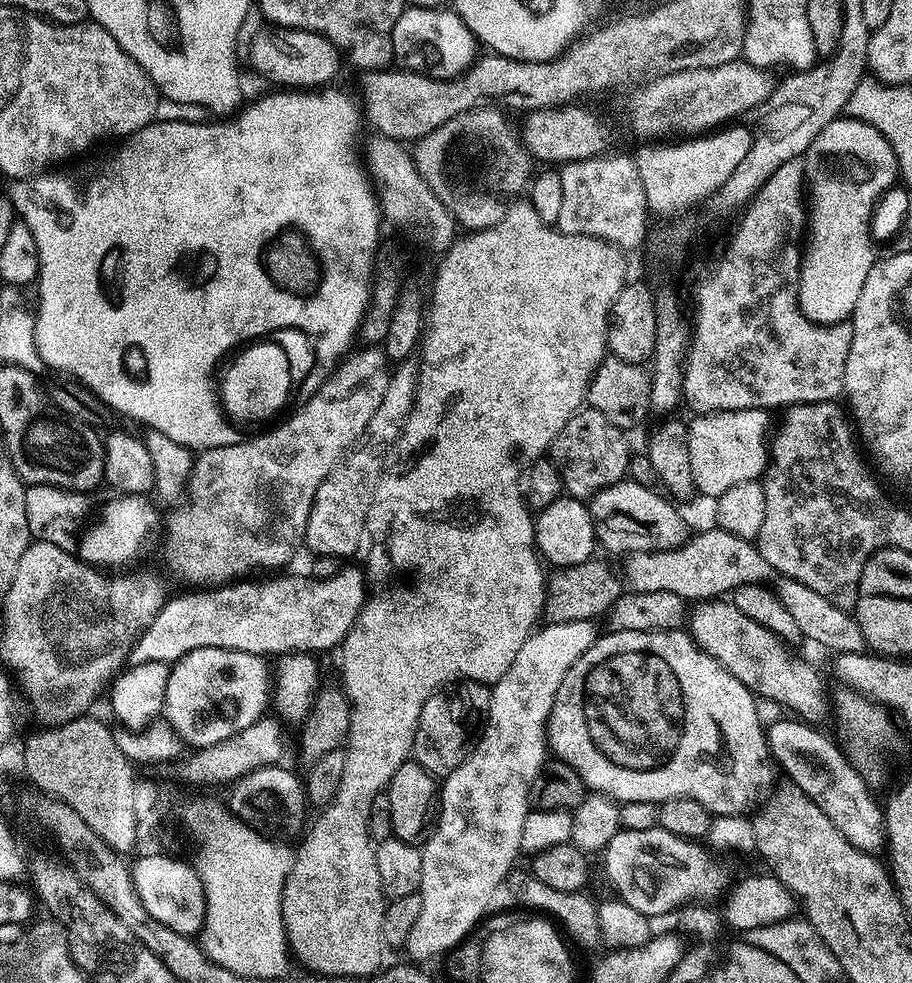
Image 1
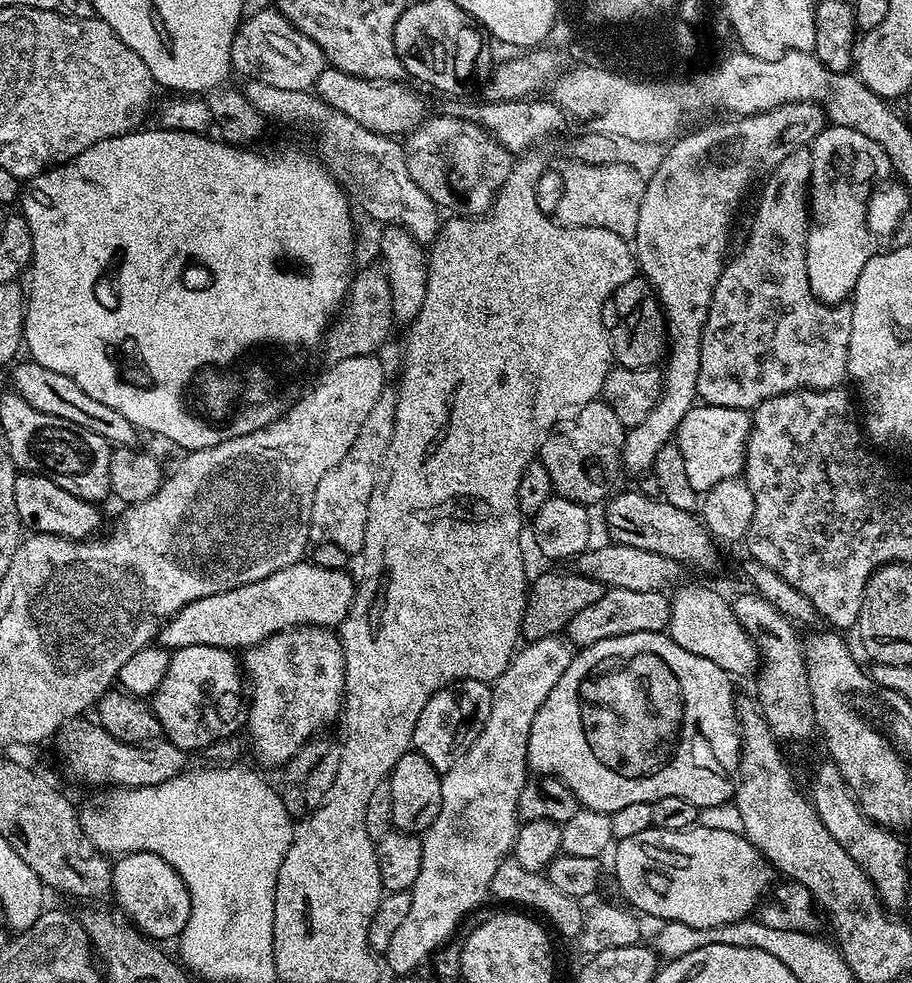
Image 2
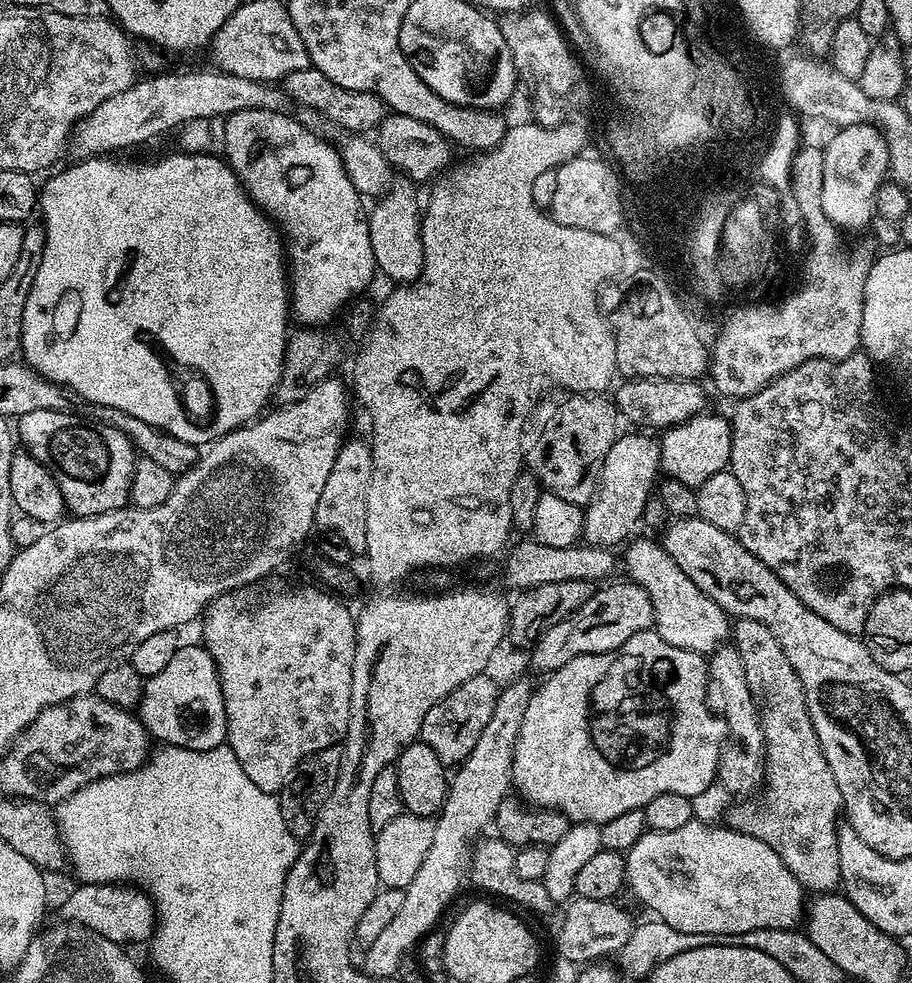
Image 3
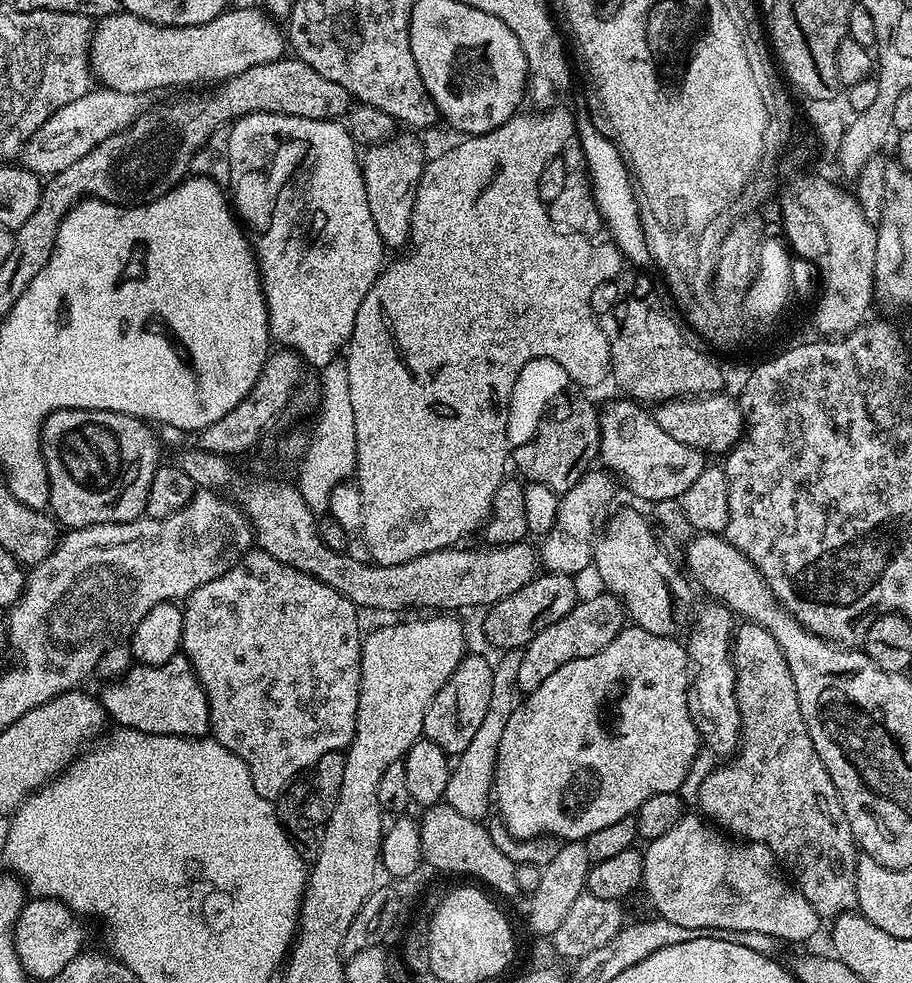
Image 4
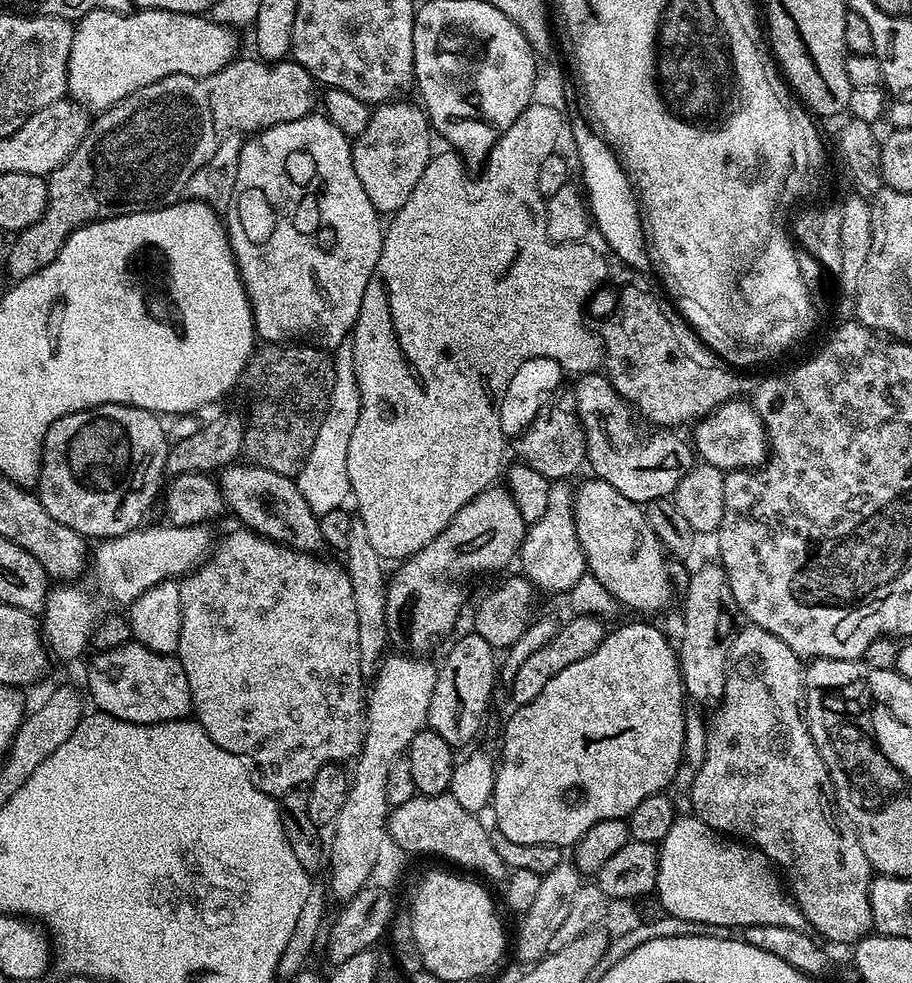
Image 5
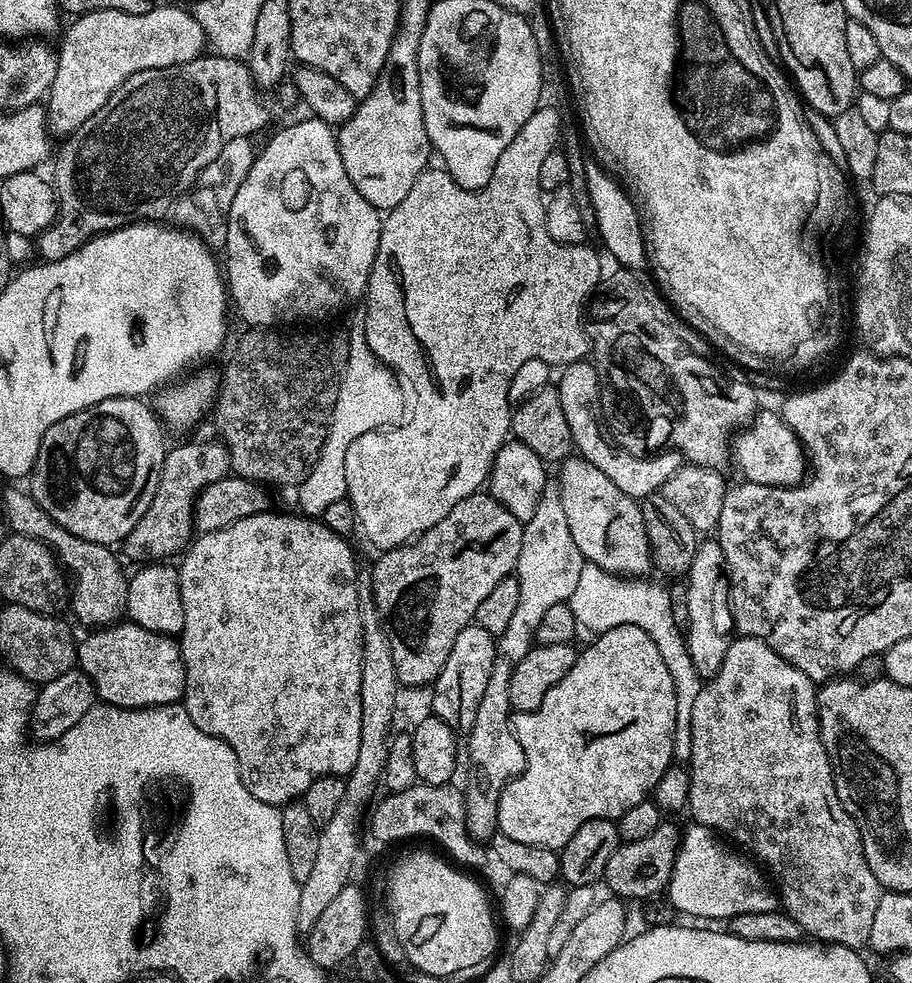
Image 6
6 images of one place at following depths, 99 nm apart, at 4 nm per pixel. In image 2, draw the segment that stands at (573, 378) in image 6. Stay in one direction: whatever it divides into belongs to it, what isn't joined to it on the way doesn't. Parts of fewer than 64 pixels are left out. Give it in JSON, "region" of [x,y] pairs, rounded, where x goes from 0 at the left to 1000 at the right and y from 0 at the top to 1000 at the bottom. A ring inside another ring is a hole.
{"region":[[[768,409],[755,417],[752,425],[748,425],[741,435],[739,450],[748,458],[757,494],[761,494],[765,503],[777,501],[793,488],[808,487],[815,481],[823,436],[825,424],[818,415],[797,415]]]}

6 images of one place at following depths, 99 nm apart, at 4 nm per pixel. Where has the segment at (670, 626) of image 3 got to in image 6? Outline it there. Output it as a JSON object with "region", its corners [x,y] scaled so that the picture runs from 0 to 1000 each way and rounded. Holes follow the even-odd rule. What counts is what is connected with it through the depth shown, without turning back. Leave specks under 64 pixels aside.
{"region":[[[624,466],[613,473],[614,506],[616,519],[621,519],[621,531],[625,535],[625,544],[629,547],[629,555],[640,565],[641,571],[654,574],[660,580],[672,582],[674,586],[685,588],[706,588],[716,581],[715,556],[708,547],[708,535],[704,531],[704,519],[693,505],[682,503],[656,474],[635,466]]]}

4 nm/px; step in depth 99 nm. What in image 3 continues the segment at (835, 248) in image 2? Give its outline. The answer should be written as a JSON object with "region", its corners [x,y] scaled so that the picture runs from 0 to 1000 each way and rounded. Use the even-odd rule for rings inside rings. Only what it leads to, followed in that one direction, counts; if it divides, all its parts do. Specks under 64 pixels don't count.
{"region":[[[956,126],[923,130],[914,135],[901,154],[900,203],[904,218],[919,232],[948,233],[958,219],[961,194],[974,175],[975,155],[968,134]]]}

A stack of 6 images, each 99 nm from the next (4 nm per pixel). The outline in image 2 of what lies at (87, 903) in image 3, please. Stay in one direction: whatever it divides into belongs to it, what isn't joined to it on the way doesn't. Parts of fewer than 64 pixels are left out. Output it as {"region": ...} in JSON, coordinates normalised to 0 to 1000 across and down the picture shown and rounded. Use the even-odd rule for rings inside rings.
{"region":[[[143,867],[126,876],[123,885],[125,911],[132,915],[139,935],[157,951],[171,958],[192,957],[208,934],[211,919],[196,889],[173,869],[163,867]]]}

